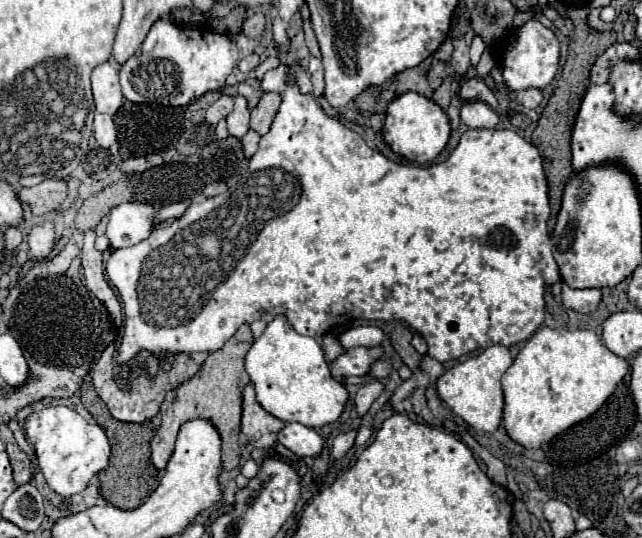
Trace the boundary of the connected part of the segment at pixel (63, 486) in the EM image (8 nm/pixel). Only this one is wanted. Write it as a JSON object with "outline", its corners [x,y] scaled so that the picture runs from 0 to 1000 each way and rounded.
{"outline":[[[75,757],[50,768],[40,779],[40,812],[56,831],[62,872],[81,913],[109,924],[125,916],[137,894],[168,864],[171,823],[156,790],[134,786],[109,757]]]}

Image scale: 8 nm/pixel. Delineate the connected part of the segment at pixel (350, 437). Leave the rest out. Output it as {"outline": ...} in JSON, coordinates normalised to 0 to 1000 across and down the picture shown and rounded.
{"outline":[[[548,797],[548,801],[539,801],[539,805],[530,805],[520,812],[517,820],[517,849],[519,855],[528,855],[530,849],[539,846],[539,838],[551,827],[551,816],[555,816],[555,805],[558,797]]]}

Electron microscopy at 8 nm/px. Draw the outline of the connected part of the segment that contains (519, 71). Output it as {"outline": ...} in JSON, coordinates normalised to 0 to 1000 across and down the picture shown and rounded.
{"outline":[[[822,39],[807,58],[801,84],[794,84],[794,91],[785,95],[785,102],[779,106],[785,151],[801,169],[813,169],[813,165],[822,165],[822,162],[847,165],[866,143],[869,117],[872,117],[869,106],[872,106],[872,84],[869,84],[866,65],[857,54],[850,54],[847,46],[841,46],[838,39]]]}

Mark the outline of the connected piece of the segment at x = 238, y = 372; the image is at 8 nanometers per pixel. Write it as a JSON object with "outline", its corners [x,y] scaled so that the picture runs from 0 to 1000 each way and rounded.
{"outline":[[[377,604],[377,612],[371,612],[368,623],[340,656],[324,660],[324,667],[315,675],[315,682],[302,704],[283,712],[277,723],[271,723],[259,734],[259,745],[252,749],[252,764],[249,764],[252,790],[234,823],[234,838],[237,838],[234,853],[246,875],[259,872],[259,861],[265,857],[280,794],[299,779],[321,779],[336,794],[336,801],[346,816],[346,872],[368,872],[371,868],[377,719],[383,712],[389,712],[389,701],[380,690],[380,664],[386,656],[393,634],[396,634],[396,626],[393,626],[389,608]]]}

